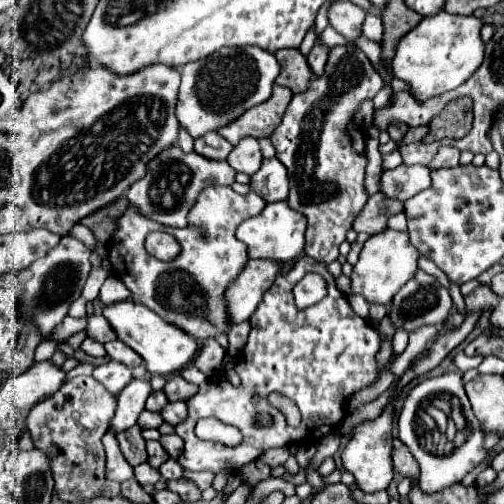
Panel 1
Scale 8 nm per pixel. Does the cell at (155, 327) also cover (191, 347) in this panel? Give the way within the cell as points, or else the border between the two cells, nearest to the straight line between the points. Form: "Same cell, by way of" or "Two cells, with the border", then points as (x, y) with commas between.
Same cell, by way of (173, 334)

